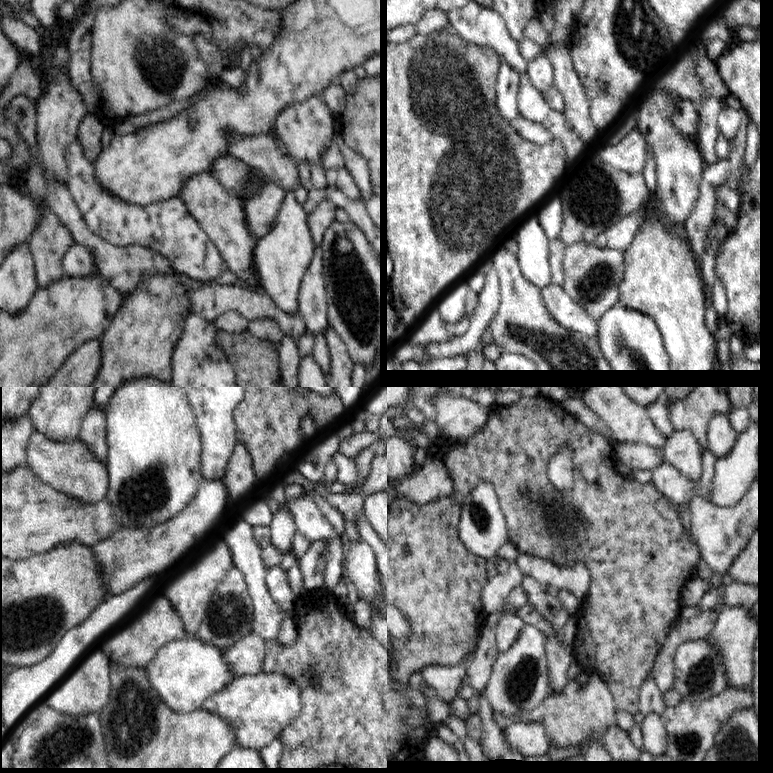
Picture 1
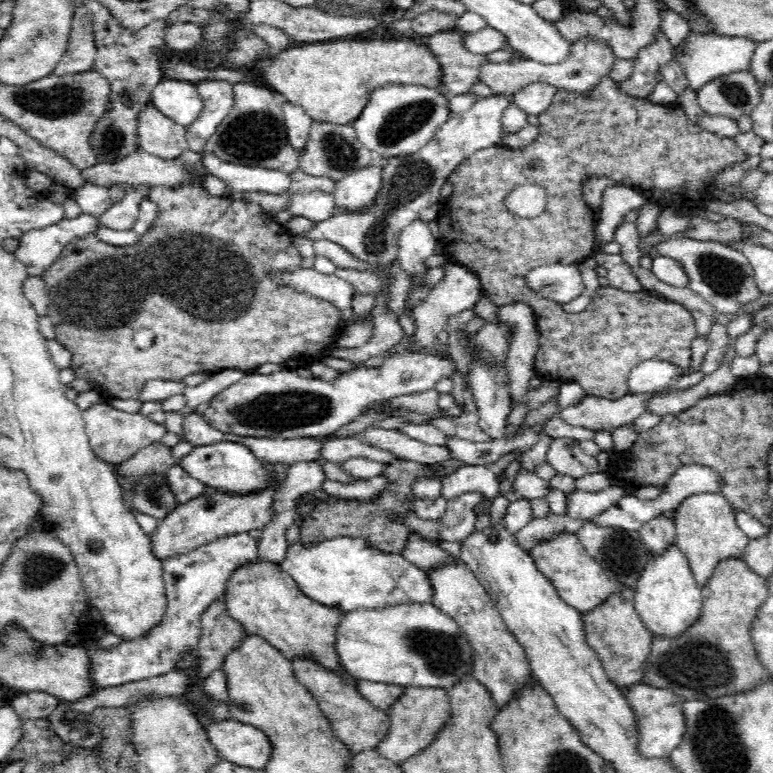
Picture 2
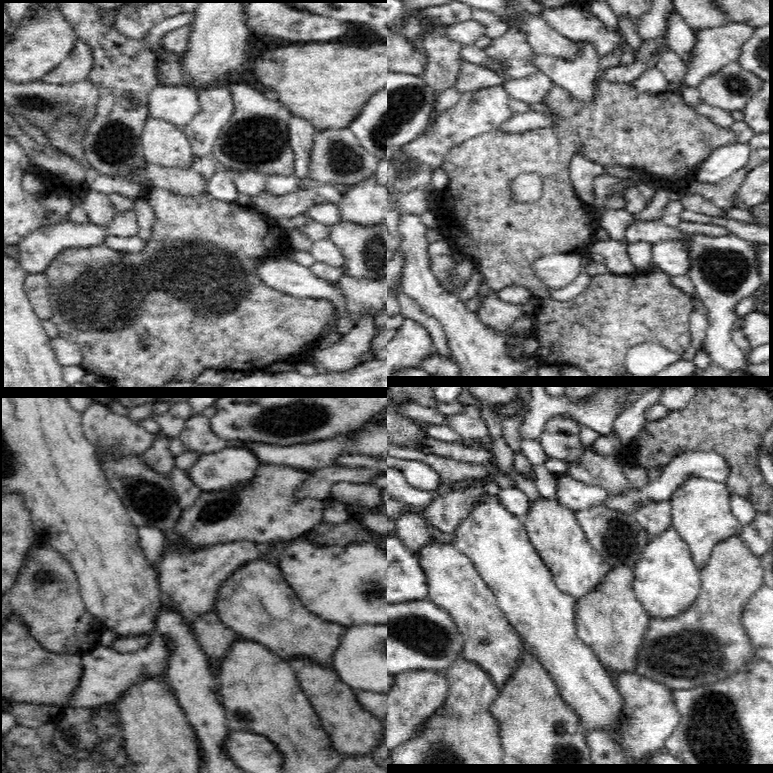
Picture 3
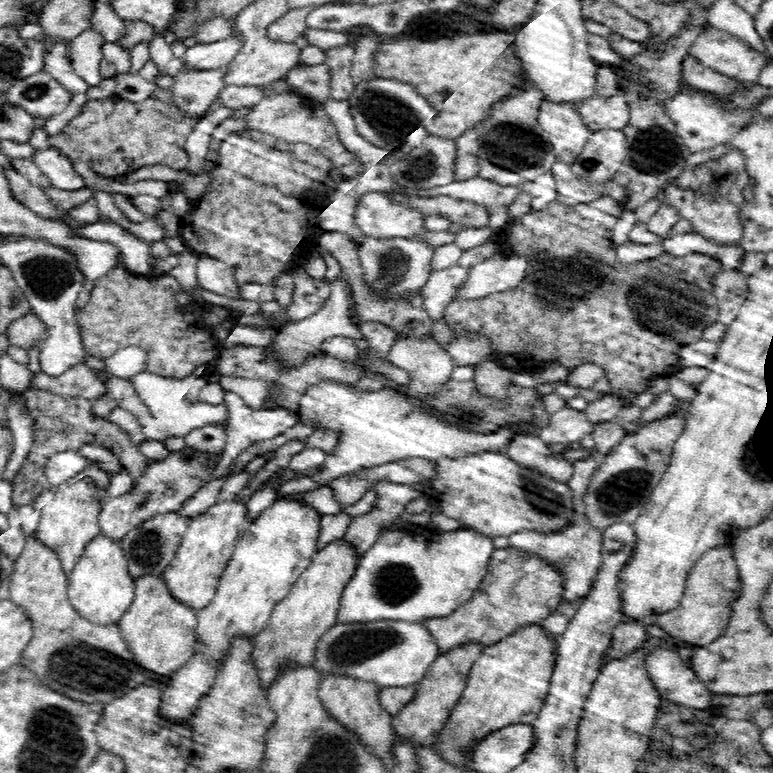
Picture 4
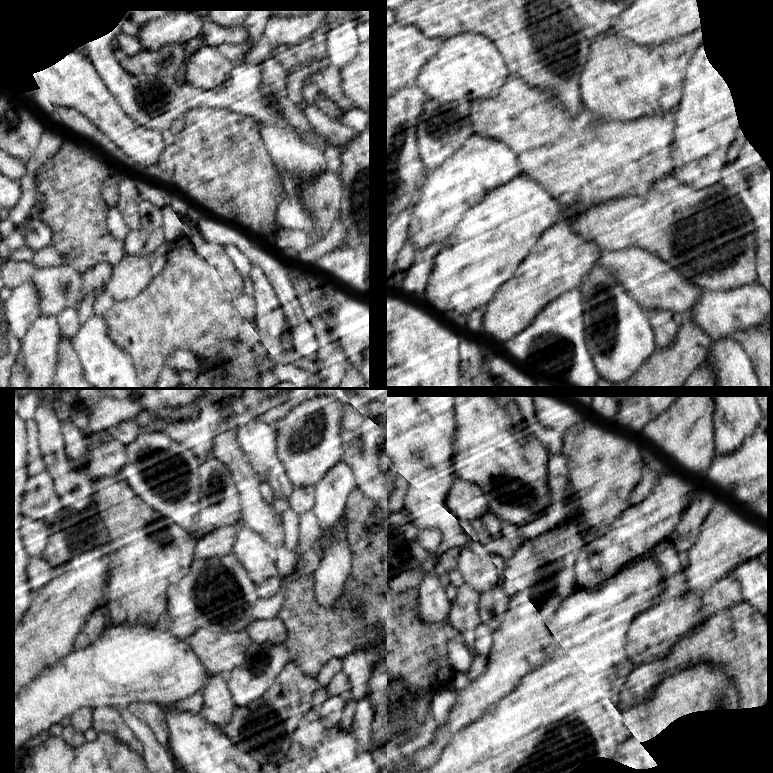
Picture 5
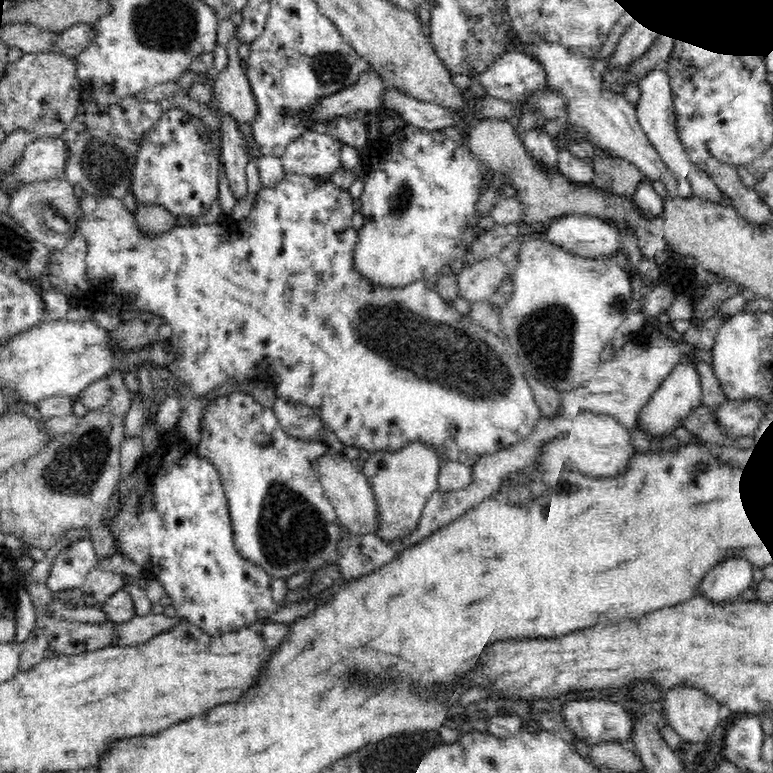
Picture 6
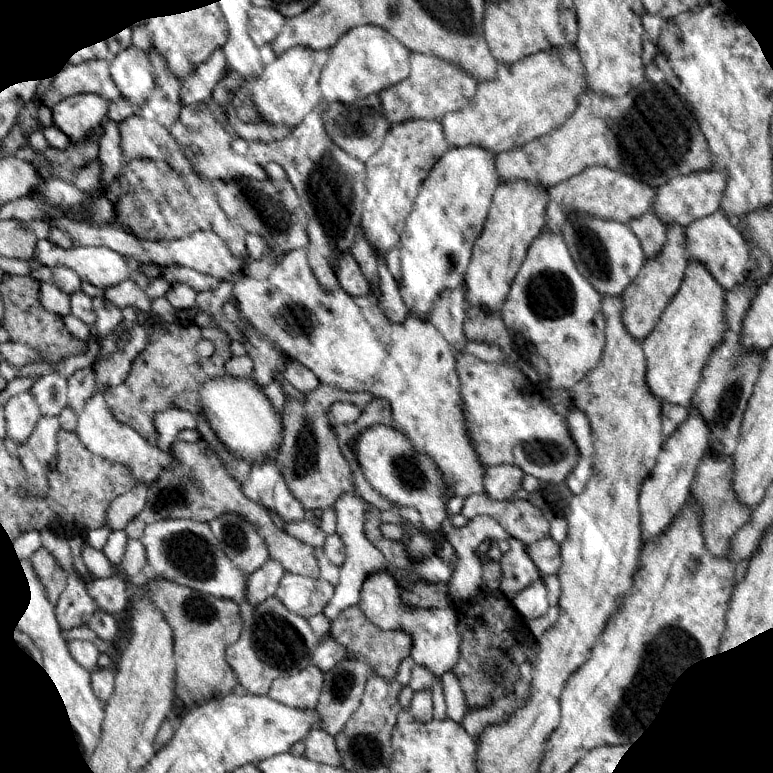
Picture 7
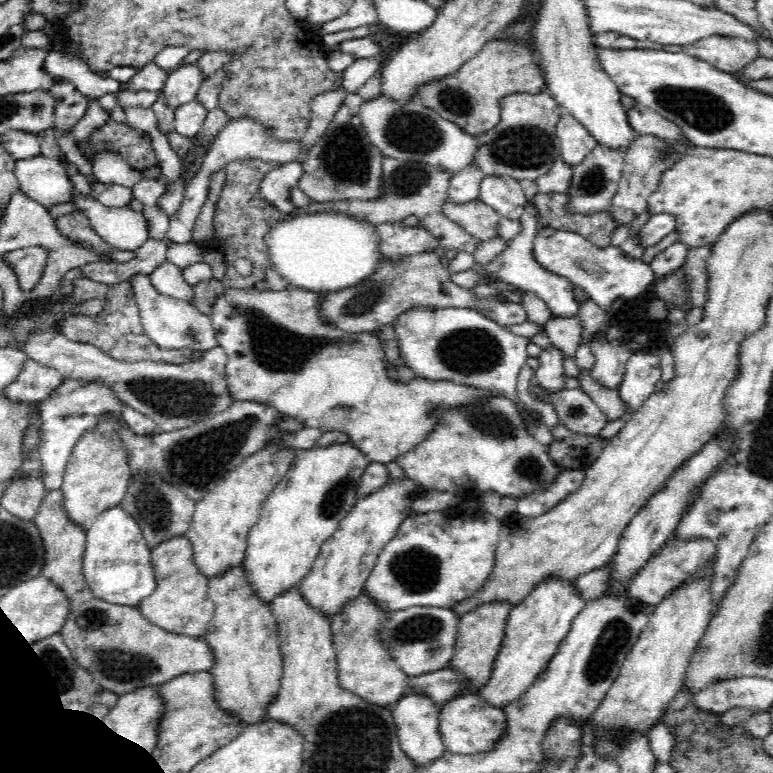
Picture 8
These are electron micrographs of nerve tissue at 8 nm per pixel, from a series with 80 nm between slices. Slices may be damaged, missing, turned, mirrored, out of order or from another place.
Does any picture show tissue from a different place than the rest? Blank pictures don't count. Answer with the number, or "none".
6

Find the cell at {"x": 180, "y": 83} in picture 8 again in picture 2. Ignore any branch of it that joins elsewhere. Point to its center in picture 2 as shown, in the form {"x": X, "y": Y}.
{"x": 524, "y": 30}

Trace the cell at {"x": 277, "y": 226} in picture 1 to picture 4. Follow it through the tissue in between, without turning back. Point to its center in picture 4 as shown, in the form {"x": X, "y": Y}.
{"x": 527, "y": 451}

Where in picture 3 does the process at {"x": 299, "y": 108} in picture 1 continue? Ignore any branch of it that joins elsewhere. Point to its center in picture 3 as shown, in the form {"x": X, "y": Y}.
{"x": 108, "y": 430}

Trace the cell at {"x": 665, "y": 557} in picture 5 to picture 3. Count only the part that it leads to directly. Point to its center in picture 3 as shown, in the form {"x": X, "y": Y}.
{"x": 47, "y": 595}

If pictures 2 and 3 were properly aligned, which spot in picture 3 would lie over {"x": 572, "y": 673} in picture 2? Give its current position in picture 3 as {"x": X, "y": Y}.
{"x": 572, "y": 664}

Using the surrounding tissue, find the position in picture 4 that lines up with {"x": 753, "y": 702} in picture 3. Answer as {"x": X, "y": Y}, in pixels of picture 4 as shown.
{"x": 11, "y": 718}

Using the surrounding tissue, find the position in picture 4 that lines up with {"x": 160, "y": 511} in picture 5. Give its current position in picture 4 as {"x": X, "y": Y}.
{"x": 433, "y": 104}

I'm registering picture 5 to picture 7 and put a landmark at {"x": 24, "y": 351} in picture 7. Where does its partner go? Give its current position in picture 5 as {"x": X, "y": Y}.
{"x": 57, "y": 235}

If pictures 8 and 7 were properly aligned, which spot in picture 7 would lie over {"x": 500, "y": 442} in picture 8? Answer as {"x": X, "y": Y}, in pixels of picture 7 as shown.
{"x": 500, "y": 444}

